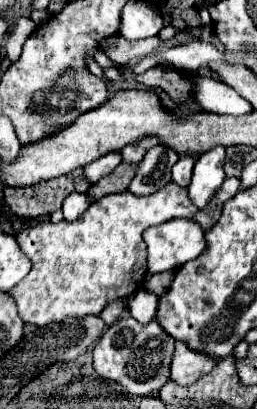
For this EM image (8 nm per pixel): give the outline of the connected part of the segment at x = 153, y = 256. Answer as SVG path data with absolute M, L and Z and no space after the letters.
M174 219L144 231L148 245L148 271L162 273L196 259L204 247L204 231L192 219Z

